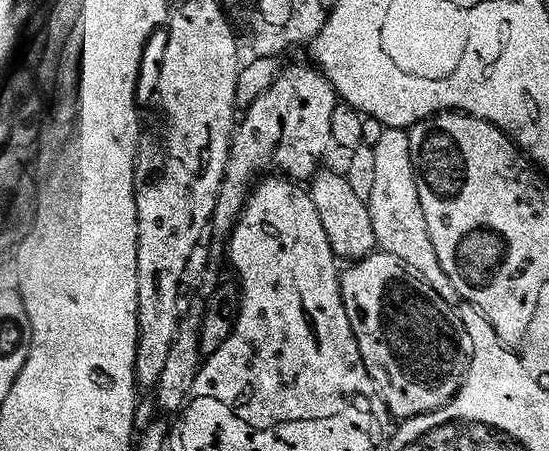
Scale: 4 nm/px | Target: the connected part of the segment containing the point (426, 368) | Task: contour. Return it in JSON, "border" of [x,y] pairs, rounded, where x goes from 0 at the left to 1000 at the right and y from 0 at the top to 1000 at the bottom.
{"border":[[[681,559],[668,568],[659,581],[645,581],[630,588],[621,599],[621,654],[625,674],[632,683],[632,710],[639,710],[639,736],[647,736],[647,754],[654,763],[654,780],[661,789],[661,807],[690,869],[690,878],[701,889],[701,902],[707,905],[710,920],[718,929],[736,931],[770,922],[778,914],[796,909],[803,900],[812,900],[820,887],[840,865],[842,851],[847,849],[849,823],[854,818],[856,778],[851,774],[851,743],[847,725],[840,718],[834,690],[814,674],[769,616],[761,616],[743,590],[734,588],[719,568],[699,559]]]}

